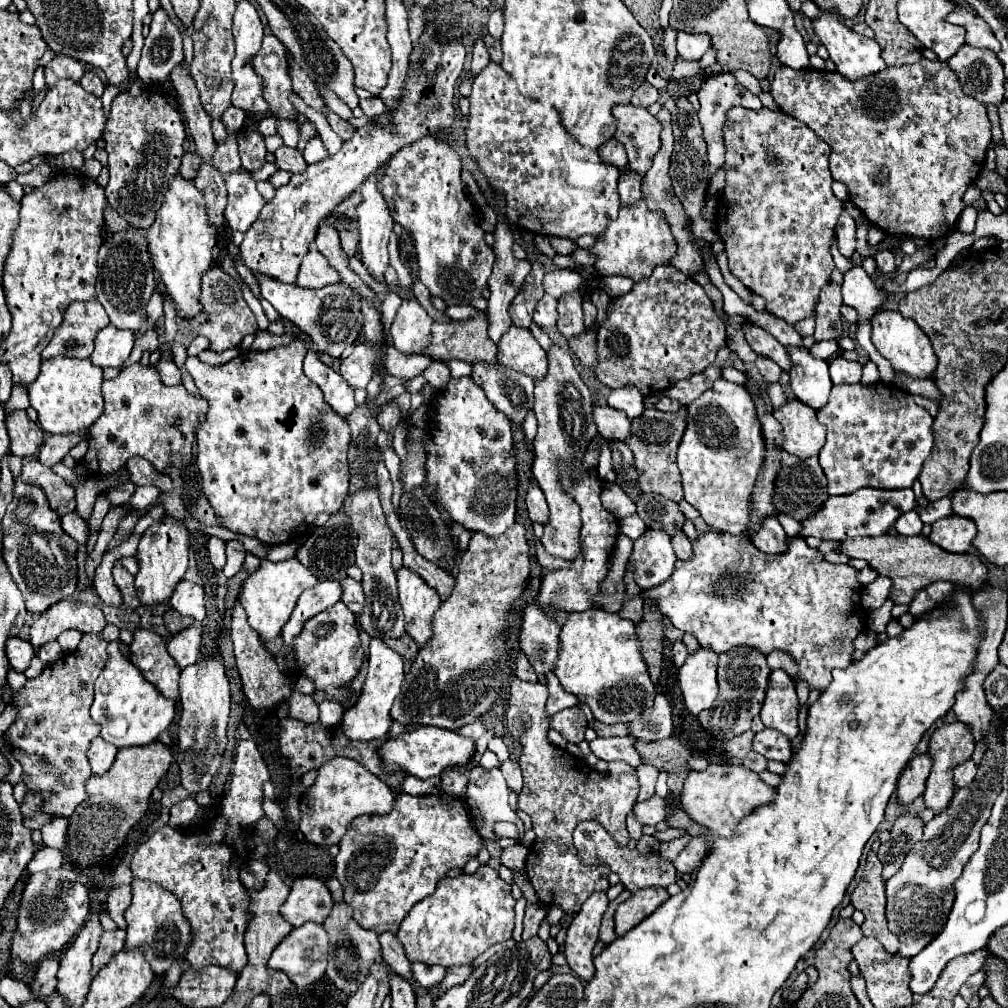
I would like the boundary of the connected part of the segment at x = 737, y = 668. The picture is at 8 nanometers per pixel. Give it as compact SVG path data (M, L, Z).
M735 646L729 652L719 654L719 668L717 668L719 696L711 710L699 714L701 726L717 740L729 740L731 736L737 736L749 730L753 716L757 716L761 710L761 704L765 700L765 690L769 686L771 668L767 666L765 654L751 646L747 646L747 650L741 650L741 648L743 646Z

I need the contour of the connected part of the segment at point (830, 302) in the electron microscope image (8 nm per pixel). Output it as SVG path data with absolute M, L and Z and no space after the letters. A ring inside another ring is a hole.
M829 282L823 286L819 294L819 304L815 308L815 320L817 328L813 338L817 342L821 340L839 340L843 336L843 320L839 314L843 300L841 300L841 284Z

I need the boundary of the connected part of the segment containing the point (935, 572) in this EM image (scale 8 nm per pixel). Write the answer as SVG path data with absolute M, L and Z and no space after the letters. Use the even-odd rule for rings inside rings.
M881 534L875 538L853 538L839 542L839 554L845 554L849 558L863 558L873 570L879 572L879 576L891 578L891 590L889 600L895 604L909 604L911 596L919 588L925 588L931 582L947 580L961 588L981 588L987 578L987 568L977 556L969 554L949 554L943 552L939 546L931 544L925 536L901 536L901 534Z

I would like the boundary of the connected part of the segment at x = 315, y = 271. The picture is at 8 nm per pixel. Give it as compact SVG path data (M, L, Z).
M311 248L301 262L295 284L303 288L321 288L335 282L339 282L339 276L335 276L335 270L327 264L327 260L323 260L323 254L319 250Z

